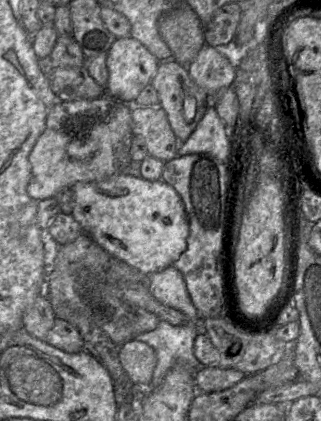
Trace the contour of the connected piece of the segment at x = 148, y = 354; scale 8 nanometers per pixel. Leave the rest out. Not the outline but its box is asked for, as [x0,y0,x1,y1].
[119,339,157,389]

